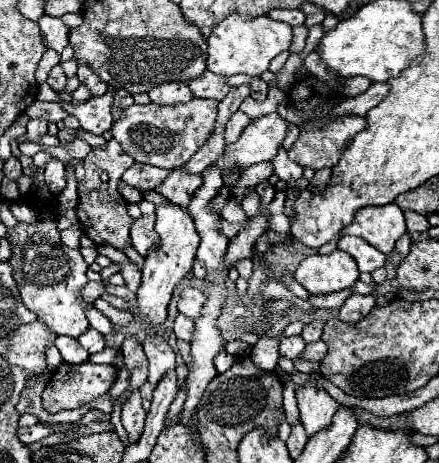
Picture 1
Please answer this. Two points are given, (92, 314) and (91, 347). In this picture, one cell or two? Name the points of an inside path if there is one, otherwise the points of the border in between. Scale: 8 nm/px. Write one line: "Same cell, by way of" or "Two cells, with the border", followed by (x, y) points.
Two cells, with the border (90, 327), (94, 328), (97, 332), (100, 332), (106, 338)

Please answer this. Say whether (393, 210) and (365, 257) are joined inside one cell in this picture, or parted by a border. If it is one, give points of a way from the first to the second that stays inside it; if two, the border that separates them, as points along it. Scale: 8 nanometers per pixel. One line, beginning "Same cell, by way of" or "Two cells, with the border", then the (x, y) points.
Two cells, with the border (342, 235), (353, 235), (363, 238), (371, 246), (387, 255)

